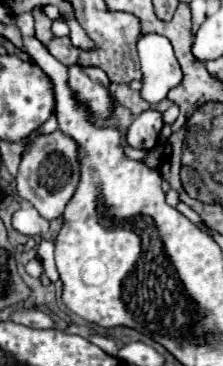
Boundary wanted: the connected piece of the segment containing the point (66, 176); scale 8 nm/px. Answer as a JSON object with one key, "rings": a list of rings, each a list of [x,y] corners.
{"rings":[[[56,130],[54,134],[48,136],[36,136],[30,152],[20,162],[20,170],[16,176],[18,194],[24,200],[28,200],[46,220],[60,218],[76,190],[76,184],[80,180],[80,166],[76,154],[78,152],[74,140]]]}

